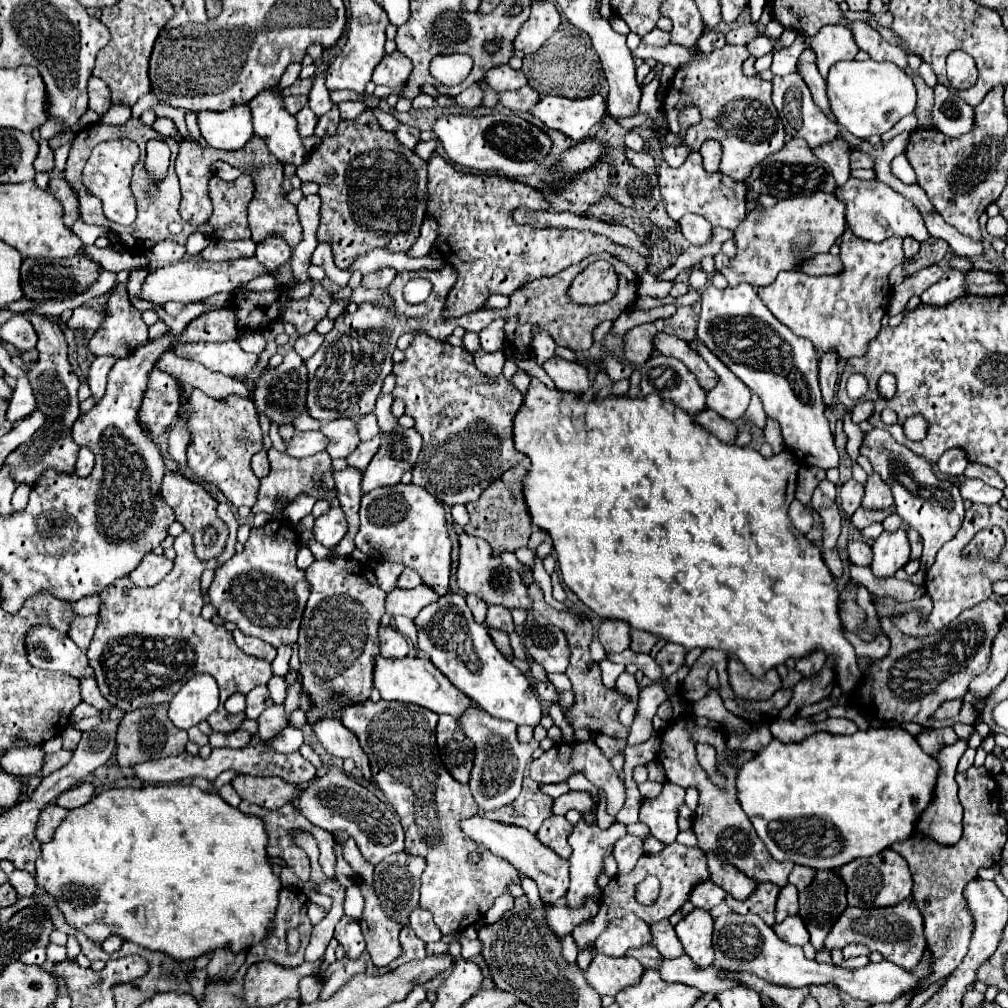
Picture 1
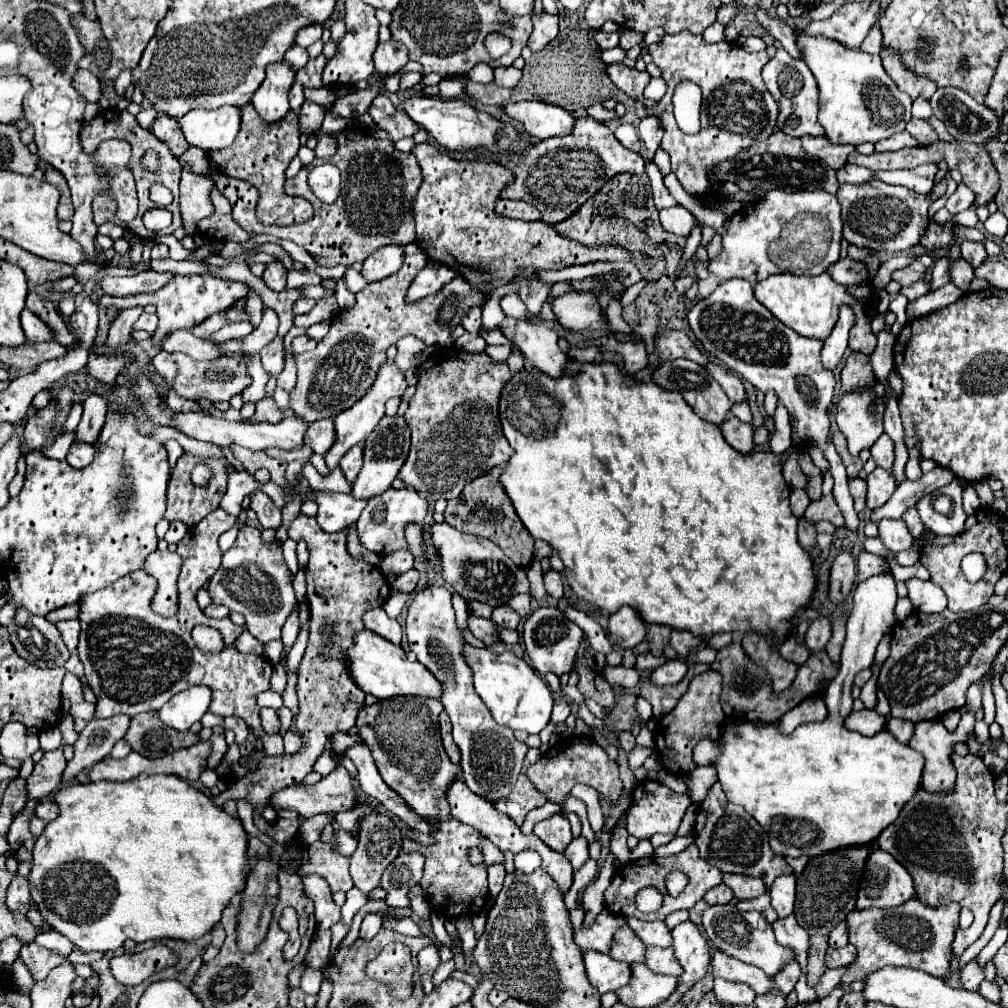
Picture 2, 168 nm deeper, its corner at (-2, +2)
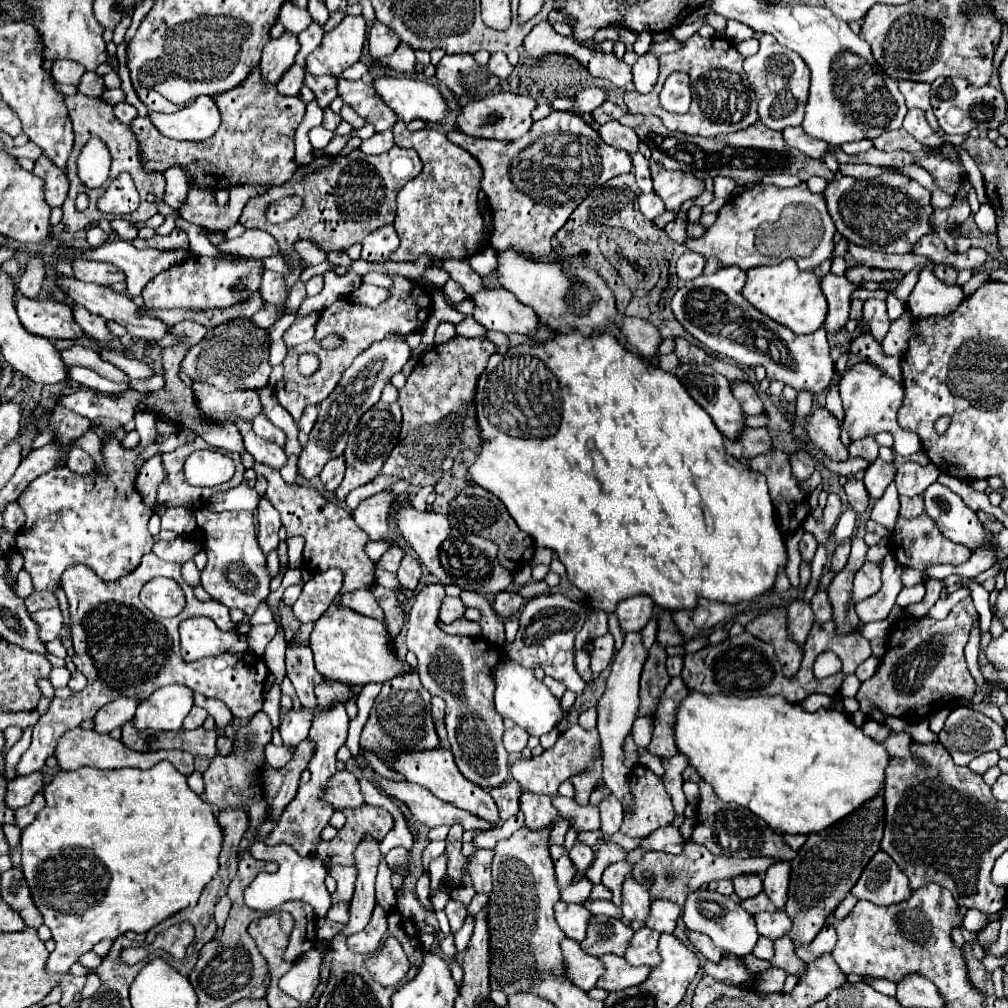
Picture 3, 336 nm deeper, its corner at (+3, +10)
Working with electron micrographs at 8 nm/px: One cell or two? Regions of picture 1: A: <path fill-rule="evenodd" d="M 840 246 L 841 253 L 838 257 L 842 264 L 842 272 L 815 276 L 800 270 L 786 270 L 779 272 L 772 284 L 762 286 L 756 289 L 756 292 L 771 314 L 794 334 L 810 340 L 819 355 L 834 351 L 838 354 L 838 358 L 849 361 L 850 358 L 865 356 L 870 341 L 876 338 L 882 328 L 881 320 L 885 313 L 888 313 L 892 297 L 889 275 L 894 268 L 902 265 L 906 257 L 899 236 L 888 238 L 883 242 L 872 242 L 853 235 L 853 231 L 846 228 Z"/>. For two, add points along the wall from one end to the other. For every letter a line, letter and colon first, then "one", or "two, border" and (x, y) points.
A: one

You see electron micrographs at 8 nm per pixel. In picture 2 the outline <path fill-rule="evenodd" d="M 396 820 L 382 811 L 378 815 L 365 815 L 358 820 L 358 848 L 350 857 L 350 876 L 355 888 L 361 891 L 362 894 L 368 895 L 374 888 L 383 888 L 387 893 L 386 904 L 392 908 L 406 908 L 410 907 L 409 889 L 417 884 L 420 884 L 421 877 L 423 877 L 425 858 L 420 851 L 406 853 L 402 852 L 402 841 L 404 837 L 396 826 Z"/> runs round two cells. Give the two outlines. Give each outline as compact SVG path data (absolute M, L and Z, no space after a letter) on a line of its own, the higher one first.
M382 811L378 815L365 815L358 820L358 848L350 857L350 876L355 888L368 895L371 890L380 886L381 878L389 863L402 851L404 837L396 826L396 820Z
M420 851L406 853L389 863L381 878L380 888L387 893L386 904L392 908L410 907L409 889L420 884L423 877L425 858Z

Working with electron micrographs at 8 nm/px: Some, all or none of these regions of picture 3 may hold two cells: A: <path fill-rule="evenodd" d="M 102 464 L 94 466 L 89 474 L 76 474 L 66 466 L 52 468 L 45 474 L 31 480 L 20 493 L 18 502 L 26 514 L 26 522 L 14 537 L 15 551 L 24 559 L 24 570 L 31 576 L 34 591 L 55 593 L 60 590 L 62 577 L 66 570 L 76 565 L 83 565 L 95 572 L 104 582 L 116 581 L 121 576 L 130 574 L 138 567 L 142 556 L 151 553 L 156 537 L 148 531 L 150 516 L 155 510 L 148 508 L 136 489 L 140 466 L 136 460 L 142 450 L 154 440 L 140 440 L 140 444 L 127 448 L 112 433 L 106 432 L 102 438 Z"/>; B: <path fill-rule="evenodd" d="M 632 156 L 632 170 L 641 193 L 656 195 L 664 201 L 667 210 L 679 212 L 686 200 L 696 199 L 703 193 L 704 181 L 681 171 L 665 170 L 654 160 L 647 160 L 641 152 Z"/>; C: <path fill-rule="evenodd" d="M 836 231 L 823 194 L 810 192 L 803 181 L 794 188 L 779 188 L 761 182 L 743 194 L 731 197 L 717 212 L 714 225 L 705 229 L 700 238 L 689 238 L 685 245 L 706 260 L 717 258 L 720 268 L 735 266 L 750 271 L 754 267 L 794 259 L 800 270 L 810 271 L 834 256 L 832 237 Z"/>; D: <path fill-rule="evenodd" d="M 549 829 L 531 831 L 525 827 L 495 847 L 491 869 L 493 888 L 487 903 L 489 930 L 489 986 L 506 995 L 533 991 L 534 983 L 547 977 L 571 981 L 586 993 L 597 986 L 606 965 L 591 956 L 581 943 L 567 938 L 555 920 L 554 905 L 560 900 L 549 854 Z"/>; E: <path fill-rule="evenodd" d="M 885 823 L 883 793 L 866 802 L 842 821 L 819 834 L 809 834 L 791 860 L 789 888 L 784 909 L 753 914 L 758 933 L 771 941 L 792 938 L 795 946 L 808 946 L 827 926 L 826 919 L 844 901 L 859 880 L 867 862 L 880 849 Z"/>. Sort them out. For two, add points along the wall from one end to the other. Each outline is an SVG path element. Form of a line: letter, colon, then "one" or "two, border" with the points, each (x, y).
A: one
B: two, border (649, 160), (648, 166), (654, 192)
C: one
D: two, border (566, 936), (560, 942), (560, 948), (564, 956), (566, 976), (569, 980)
E: two, border (783, 909), (792, 922), (789, 934)

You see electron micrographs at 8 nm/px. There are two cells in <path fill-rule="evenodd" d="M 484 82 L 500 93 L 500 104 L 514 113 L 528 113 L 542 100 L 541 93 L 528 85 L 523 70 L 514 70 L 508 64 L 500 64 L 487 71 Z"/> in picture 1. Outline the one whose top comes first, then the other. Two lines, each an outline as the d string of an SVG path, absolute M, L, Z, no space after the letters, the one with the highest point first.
M500 64L487 71L484 74L484 82L498 93L519 90L528 85L523 70L514 70L508 64Z
M529 85L519 90L500 92L500 104L505 105L514 113L528 113L538 101L542 100L541 93Z

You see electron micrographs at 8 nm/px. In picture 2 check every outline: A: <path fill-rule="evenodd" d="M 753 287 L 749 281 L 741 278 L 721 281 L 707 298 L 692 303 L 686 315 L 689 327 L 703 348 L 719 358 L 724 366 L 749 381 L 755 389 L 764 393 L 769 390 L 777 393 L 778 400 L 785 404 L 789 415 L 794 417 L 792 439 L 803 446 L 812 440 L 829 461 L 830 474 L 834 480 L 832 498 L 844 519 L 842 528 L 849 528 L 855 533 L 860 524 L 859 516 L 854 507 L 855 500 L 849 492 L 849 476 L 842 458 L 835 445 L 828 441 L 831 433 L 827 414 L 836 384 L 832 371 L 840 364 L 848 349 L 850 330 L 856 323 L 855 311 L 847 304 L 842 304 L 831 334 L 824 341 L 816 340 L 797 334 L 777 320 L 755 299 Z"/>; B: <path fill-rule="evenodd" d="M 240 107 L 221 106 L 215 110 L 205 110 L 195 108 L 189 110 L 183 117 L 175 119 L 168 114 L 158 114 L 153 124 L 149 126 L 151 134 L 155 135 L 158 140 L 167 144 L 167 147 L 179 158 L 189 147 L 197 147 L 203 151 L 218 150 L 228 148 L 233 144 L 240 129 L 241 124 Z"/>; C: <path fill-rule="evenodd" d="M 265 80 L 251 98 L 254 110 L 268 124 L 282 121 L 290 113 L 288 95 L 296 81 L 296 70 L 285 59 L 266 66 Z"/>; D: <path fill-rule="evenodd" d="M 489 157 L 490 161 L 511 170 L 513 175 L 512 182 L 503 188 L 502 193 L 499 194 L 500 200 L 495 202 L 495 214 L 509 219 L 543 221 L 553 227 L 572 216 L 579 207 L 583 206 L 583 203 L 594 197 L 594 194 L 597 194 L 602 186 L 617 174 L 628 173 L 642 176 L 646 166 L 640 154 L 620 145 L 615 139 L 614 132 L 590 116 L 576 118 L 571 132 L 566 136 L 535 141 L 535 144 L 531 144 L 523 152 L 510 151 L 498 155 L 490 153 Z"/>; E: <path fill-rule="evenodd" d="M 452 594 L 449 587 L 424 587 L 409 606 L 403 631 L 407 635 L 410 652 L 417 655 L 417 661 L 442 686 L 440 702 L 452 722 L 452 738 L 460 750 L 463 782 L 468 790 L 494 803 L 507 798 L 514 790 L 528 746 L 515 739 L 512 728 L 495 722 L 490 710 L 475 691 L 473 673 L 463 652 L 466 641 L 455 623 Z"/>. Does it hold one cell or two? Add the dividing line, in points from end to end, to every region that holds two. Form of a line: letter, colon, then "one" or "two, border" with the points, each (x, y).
A: two, border (823, 341), (819, 360), (831, 371)
B: two, border (178, 119), (179, 132), (190, 146)
C: one
D: two, border (500, 199), (519, 199), (530, 203), (541, 215), (540, 220)
E: one

